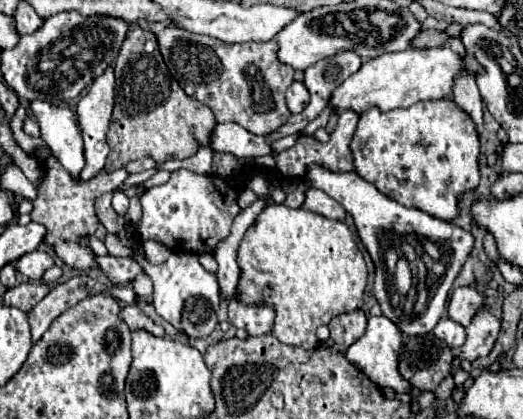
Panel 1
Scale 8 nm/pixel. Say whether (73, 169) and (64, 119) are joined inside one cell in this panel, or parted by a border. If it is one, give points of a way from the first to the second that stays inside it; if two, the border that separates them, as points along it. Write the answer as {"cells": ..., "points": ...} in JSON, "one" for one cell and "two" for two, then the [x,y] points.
{"cells":"one","points":[[63,146]]}

